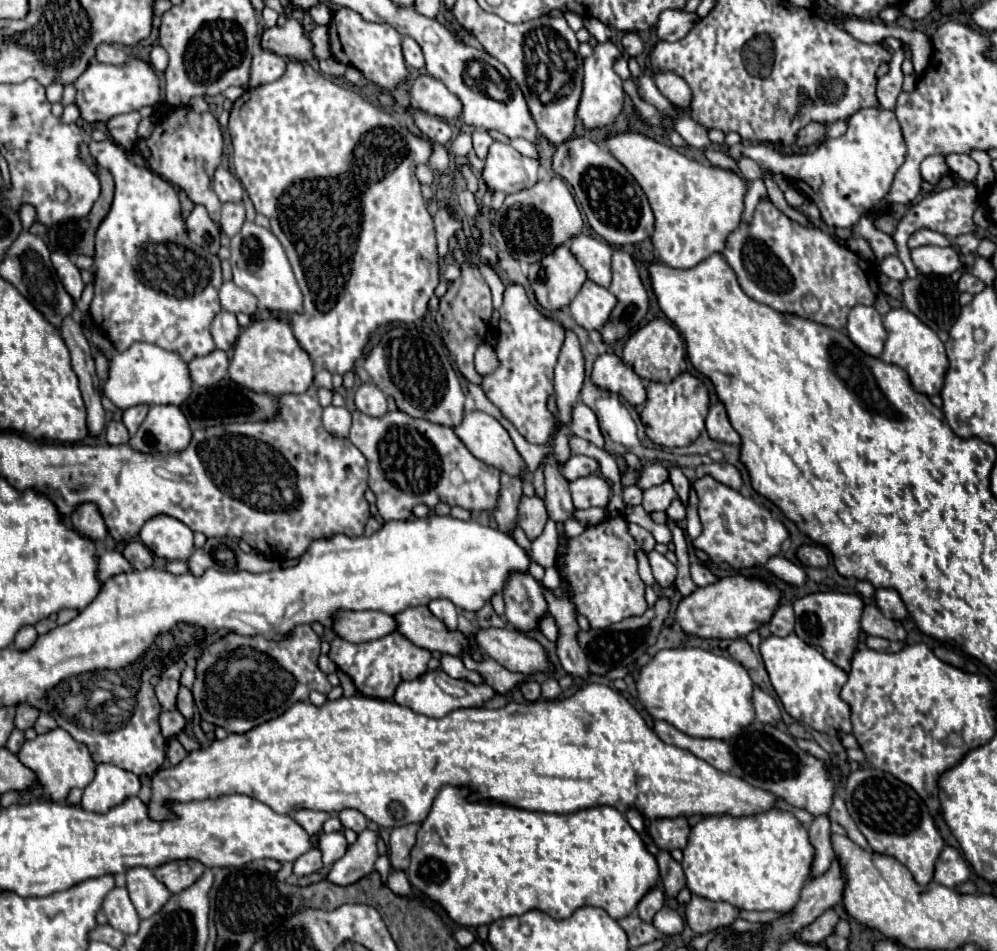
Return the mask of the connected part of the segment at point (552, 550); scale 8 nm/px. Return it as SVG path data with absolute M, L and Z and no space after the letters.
M548 520L544 532L532 542L532 558L548 568L556 564L556 550L558 550L558 532L556 532L556 522Z

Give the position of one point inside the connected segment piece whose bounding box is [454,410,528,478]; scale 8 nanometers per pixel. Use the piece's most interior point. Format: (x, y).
(484, 436)

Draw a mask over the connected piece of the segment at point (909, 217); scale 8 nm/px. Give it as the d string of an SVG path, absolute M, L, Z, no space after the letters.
M964 184L964 186L952 186L948 190L936 192L936 194L928 196L928 198L920 200L916 206L912 206L908 210L908 214L900 220L898 230L896 230L896 234L892 238L894 238L894 242L898 246L898 256L900 256L909 278L915 278L918 271L911 260L908 238L920 228L928 228L928 230L946 234L950 238L956 238L960 234L976 234L976 224L974 224L972 216L974 216L974 210L978 208L978 204L980 204L980 192L976 190L976 186L974 184Z

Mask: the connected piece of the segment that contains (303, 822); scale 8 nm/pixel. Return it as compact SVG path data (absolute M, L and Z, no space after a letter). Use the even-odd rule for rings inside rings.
M296 810L292 814L292 818L308 832L308 836L318 836L320 826L324 824L324 820L328 818L328 812L316 812L316 810Z

